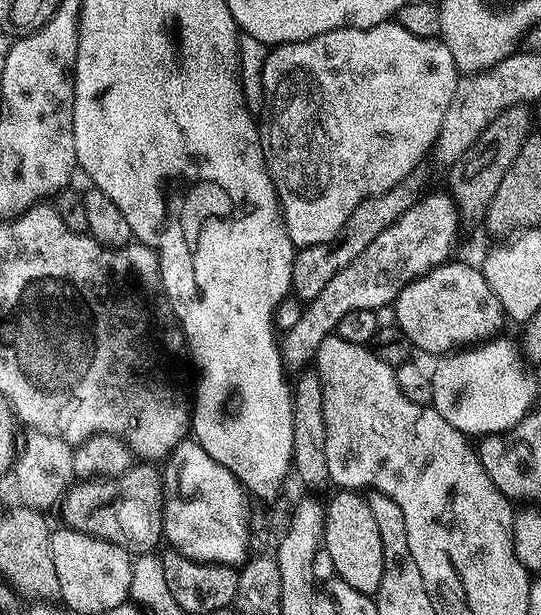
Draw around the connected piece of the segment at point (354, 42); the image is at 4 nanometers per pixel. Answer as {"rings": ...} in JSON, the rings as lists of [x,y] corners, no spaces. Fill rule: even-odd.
{"rings":[[[397,21],[381,22],[379,26],[357,30],[356,28],[344,28],[324,32],[315,38],[309,38],[303,42],[285,42],[283,46],[275,46],[266,55],[262,83],[264,84],[264,96],[260,114],[260,133],[262,135],[262,147],[264,148],[264,160],[266,171],[270,174],[272,184],[276,188],[278,202],[282,206],[284,224],[288,228],[288,236],[295,248],[311,246],[312,244],[324,244],[332,240],[344,228],[344,220],[352,216],[352,212],[364,200],[372,196],[380,196],[380,192],[388,192],[404,176],[408,176],[423,164],[422,157],[429,155],[434,148],[434,142],[438,139],[440,124],[444,124],[444,112],[448,112],[448,104],[452,104],[452,96],[456,92],[460,81],[460,71],[452,60],[452,54],[438,38],[421,38],[412,36]]]}

